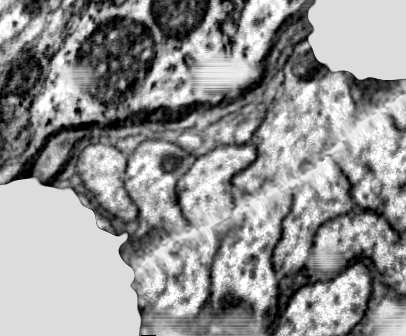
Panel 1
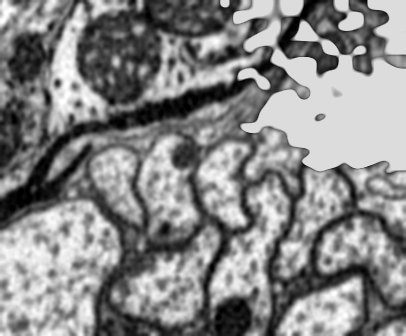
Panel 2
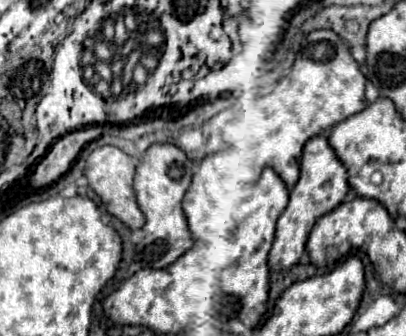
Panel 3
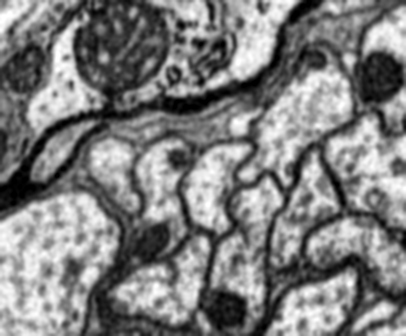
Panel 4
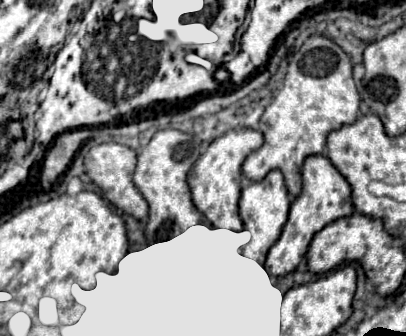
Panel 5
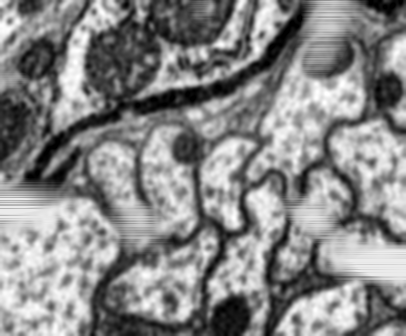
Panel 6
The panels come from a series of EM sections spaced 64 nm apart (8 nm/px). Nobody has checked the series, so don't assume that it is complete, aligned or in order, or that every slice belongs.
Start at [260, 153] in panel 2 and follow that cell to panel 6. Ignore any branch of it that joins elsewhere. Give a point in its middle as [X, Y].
[309, 101]

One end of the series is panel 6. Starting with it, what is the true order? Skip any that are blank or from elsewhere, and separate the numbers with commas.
6, 2, 5, 1, 3, 4

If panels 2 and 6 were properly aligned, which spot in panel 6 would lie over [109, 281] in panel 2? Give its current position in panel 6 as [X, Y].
[105, 280]

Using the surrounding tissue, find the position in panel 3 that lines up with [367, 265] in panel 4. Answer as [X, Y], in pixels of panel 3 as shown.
[369, 255]

